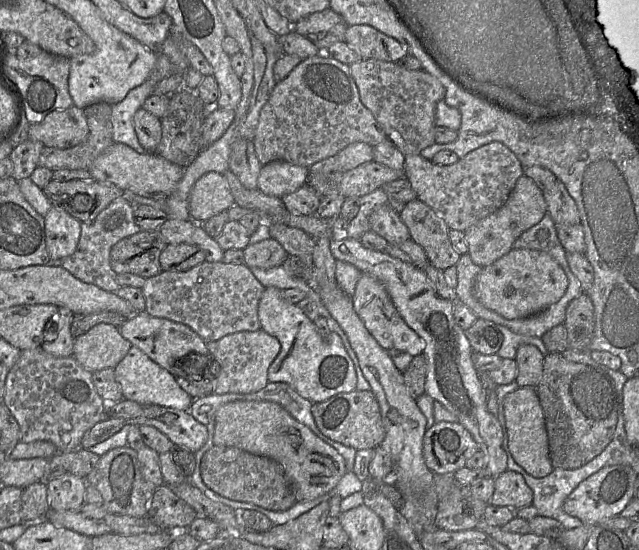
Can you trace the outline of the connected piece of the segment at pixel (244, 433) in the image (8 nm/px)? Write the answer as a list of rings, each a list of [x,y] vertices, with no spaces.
[[[233,401],[222,405],[215,415],[214,445],[236,447],[280,463],[296,492],[297,501],[309,501],[330,493],[347,472],[345,459],[336,449],[274,402]]]

